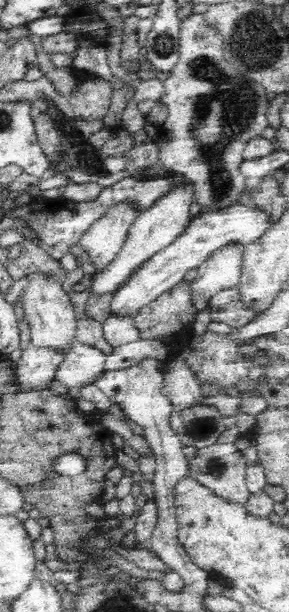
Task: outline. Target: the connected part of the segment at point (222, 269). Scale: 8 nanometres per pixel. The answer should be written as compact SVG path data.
M235 245L224 247L197 268L197 276L190 285L190 304L194 312L204 310L210 297L222 289L239 287L242 251L244 248Z

